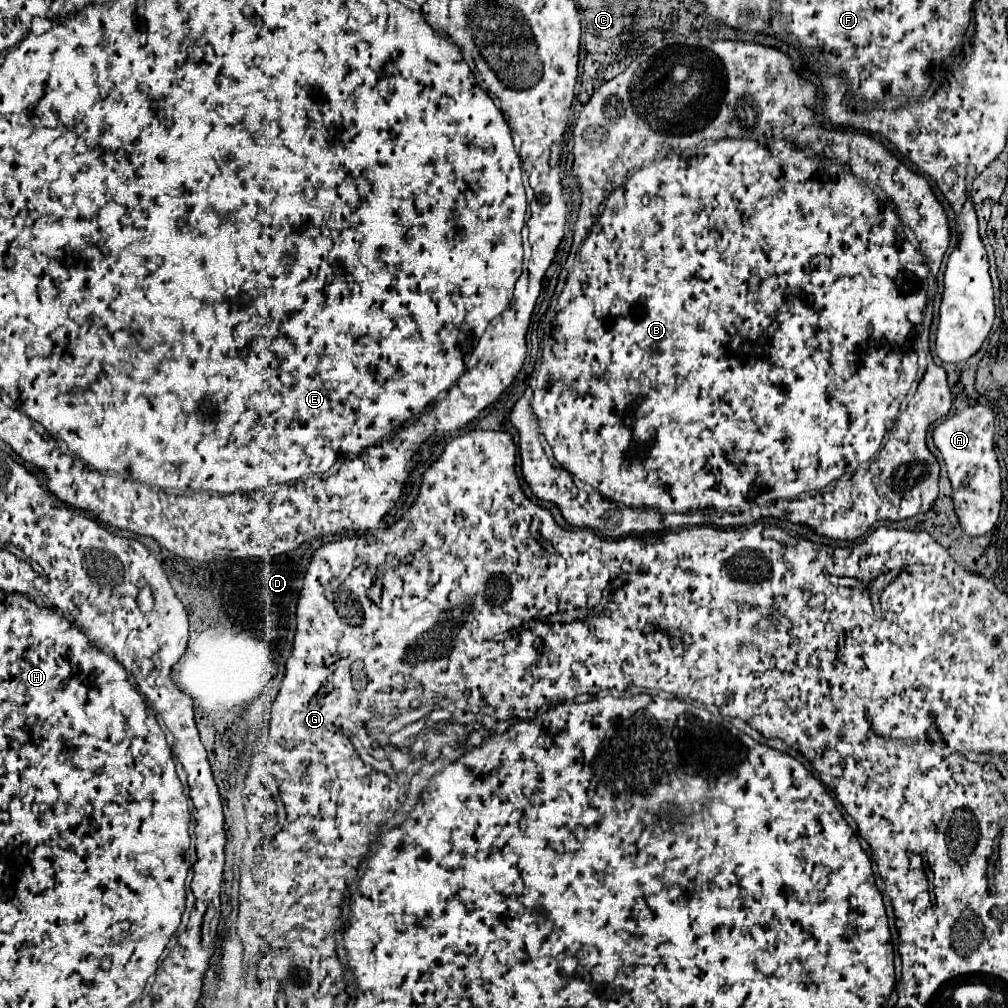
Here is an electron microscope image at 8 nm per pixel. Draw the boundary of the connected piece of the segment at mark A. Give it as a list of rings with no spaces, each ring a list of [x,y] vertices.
[[[969,405],[953,417],[945,417],[933,431],[935,447],[939,449],[949,481],[953,485],[953,509],[961,529],[969,537],[985,535],[999,519],[1003,499],[1001,469],[993,445],[993,411],[987,405]]]

